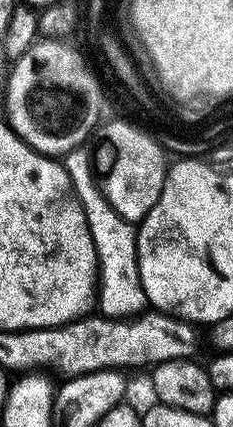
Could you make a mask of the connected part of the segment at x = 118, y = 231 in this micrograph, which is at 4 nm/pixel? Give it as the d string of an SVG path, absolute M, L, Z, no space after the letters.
M85 147L70 150L63 157L62 163L69 179L72 180L74 194L84 209L85 220L88 222L89 231L92 232L93 243L96 244L99 273L96 304L99 313L103 317L117 320L137 317L148 306L146 293L140 282L137 227L135 223L124 220L111 208L93 172L91 153Z

